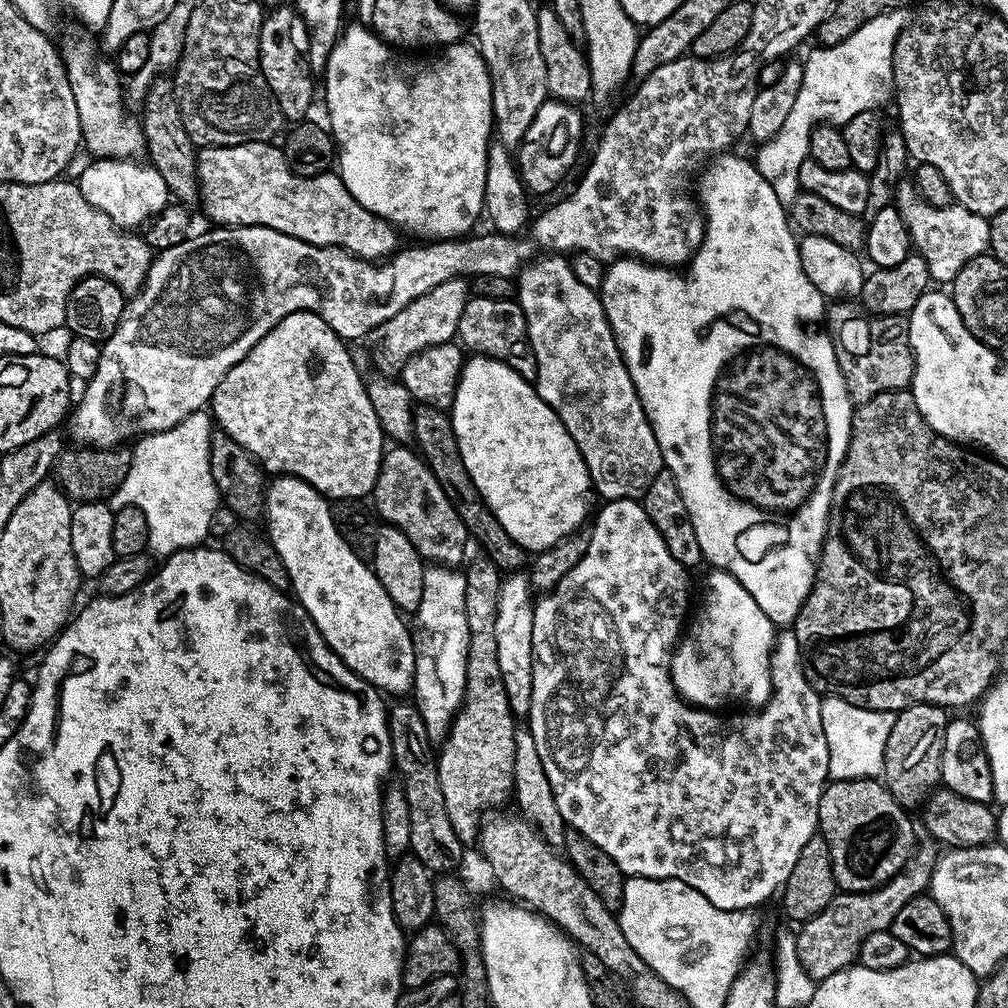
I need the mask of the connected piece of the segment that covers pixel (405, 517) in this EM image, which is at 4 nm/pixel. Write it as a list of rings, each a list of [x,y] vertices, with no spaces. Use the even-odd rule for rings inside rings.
[[[392,446],[385,451],[374,489],[377,508],[375,511],[378,516],[378,511],[380,511],[379,519],[381,521],[384,519],[385,525],[402,530],[402,534],[406,534],[406,538],[410,538],[410,542],[414,542],[414,550],[418,550],[418,554],[429,565],[460,566],[460,563],[463,565],[465,563],[464,551],[468,548],[469,525],[464,524],[462,518],[458,518],[450,498],[446,498],[442,486],[438,486],[438,478],[434,478],[434,474],[424,462],[424,457],[420,455],[419,451],[409,448],[408,446]]]

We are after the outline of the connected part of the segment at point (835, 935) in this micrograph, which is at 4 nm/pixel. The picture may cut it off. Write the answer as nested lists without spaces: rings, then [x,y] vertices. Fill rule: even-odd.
[[[917,847],[912,859],[908,861],[908,865],[894,879],[883,884],[881,888],[876,888],[873,892],[840,892],[833,896],[832,900],[822,911],[814,914],[814,918],[803,921],[799,925],[800,932],[797,931],[795,933],[795,938],[798,958],[806,970],[806,974],[810,974],[813,980],[817,982],[830,978],[830,974],[842,971],[842,969],[849,967],[857,959],[860,944],[867,936],[875,932],[891,929],[894,922],[894,914],[898,914],[898,910],[902,910],[902,906],[906,906],[906,902],[910,902],[910,898],[929,891],[932,882],[932,867],[938,859],[938,852],[935,852],[937,849],[935,847],[932,848]],[[811,932],[816,940],[812,940],[808,944],[808,935]]]

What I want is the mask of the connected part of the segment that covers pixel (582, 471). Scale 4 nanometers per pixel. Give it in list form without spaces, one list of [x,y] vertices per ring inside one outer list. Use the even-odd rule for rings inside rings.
[[[479,354],[465,359],[450,415],[462,462],[466,462],[466,470],[470,470],[470,478],[474,478],[474,486],[478,486],[478,494],[482,494],[490,510],[494,510],[494,518],[506,526],[506,534],[529,553],[542,552],[566,539],[583,525],[580,523],[587,518],[588,511],[590,516],[594,501],[592,479],[574,438],[570,438],[566,426],[562,426],[559,414],[513,368],[501,360]]]

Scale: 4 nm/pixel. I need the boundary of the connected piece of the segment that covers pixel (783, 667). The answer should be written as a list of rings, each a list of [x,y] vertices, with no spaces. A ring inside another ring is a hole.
[[[639,499],[609,500],[603,506],[605,508],[600,513],[595,513],[596,525],[591,525],[590,546],[582,562],[578,562],[578,566],[574,566],[574,570],[570,570],[570,574],[566,574],[556,588],[543,593],[534,604],[534,686],[526,724],[534,738],[534,746],[538,746],[538,758],[542,758],[546,778],[550,778],[554,802],[558,802],[558,811],[565,825],[571,831],[581,832],[590,838],[598,850],[606,850],[606,854],[614,858],[625,877],[641,876],[651,880],[686,882],[686,886],[694,886],[698,894],[710,898],[710,902],[722,910],[743,912],[759,909],[759,904],[766,903],[775,892],[777,895],[783,889],[794,870],[794,862],[798,862],[798,854],[802,854],[802,846],[806,846],[806,842],[817,835],[820,827],[818,806],[829,783],[830,762],[826,734],[822,734],[821,693],[812,688],[806,678],[795,631],[784,630],[777,635],[772,649],[772,696],[763,708],[741,711],[744,712],[741,716],[730,717],[720,729],[716,729],[715,711],[697,708],[681,700],[672,681],[672,653],[676,651],[689,615],[689,569],[670,558],[670,550],[666,550],[662,534],[654,530],[654,522],[650,522]]]

